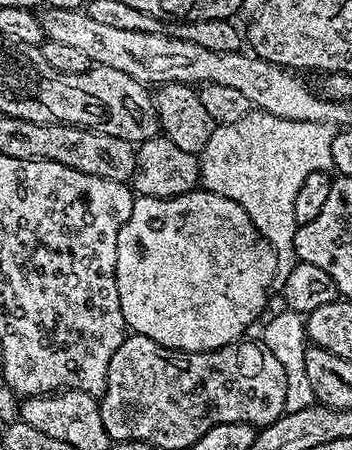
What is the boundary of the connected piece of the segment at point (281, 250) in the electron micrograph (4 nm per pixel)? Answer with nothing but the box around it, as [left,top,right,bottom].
[201,110,336,286]

